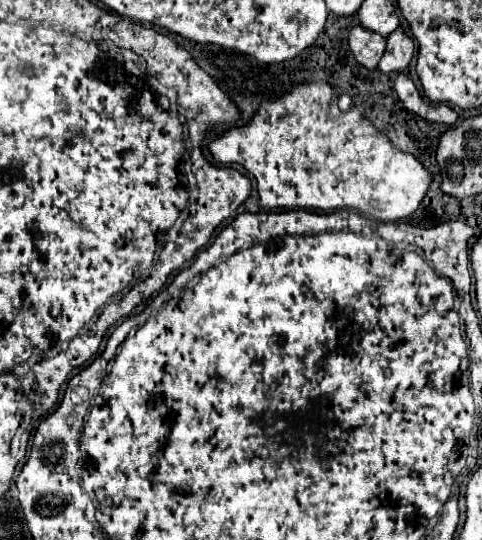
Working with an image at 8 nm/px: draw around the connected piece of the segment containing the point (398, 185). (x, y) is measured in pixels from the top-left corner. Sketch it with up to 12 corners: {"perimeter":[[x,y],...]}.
{"perimeter":[[333,88],[209,144],[265,208],[413,214],[429,172]]}

